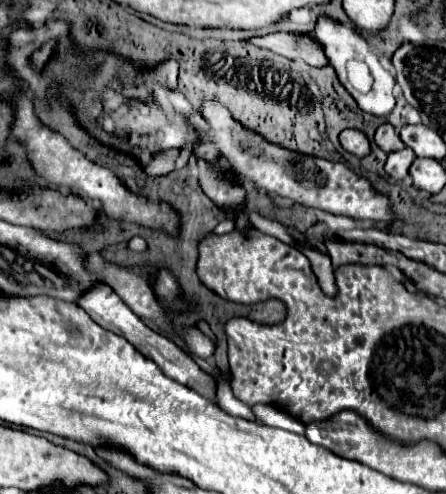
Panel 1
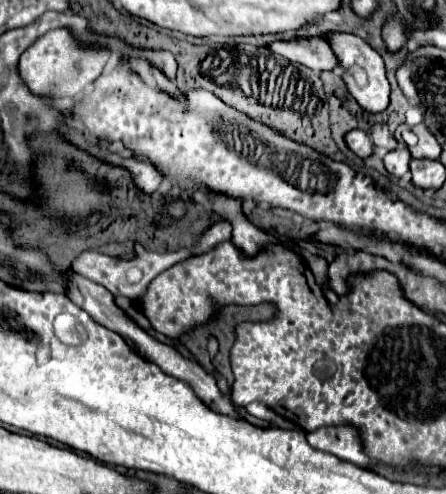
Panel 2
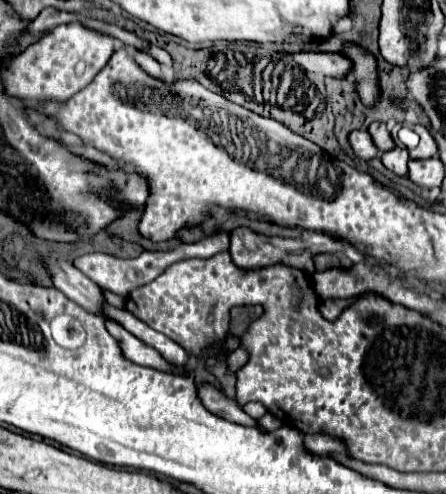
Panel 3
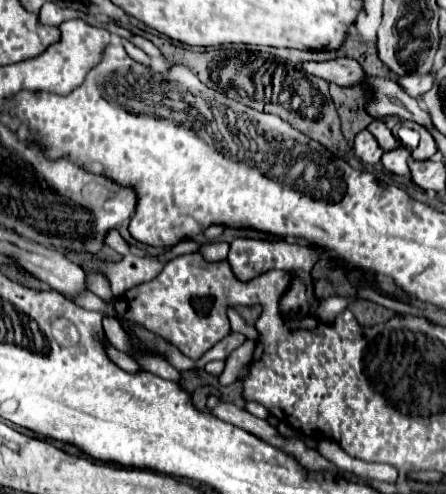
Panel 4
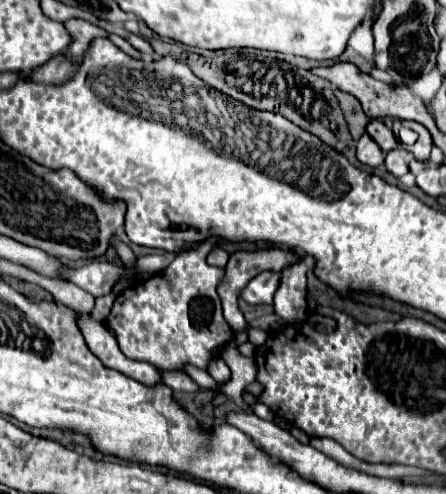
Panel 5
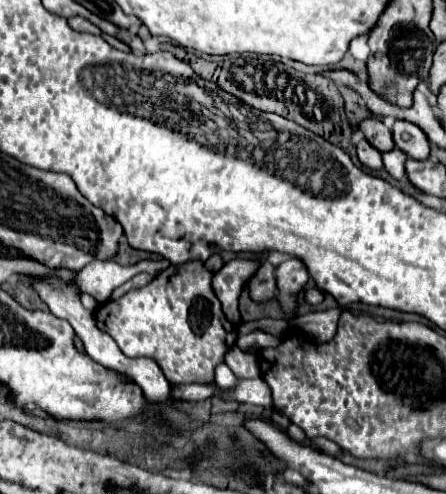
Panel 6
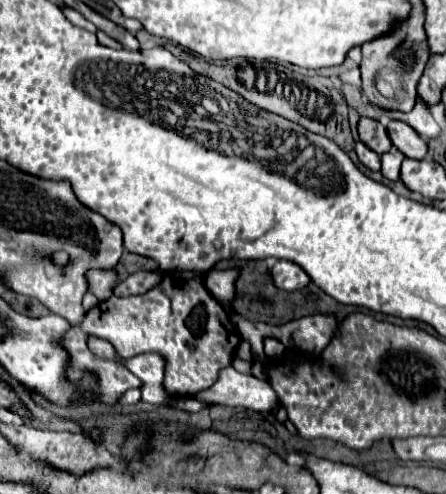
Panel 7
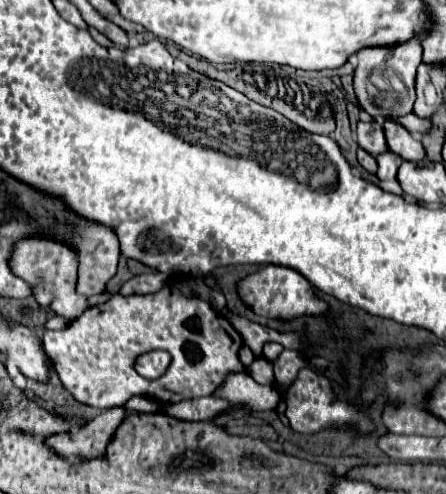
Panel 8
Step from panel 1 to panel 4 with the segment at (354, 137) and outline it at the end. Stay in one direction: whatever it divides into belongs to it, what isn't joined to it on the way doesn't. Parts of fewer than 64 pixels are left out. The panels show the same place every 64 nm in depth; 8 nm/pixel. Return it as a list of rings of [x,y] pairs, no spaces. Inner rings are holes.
[[[362,130],[358,136],[356,136],[356,140],[354,140],[354,152],[356,152],[356,156],[362,160],[362,162],[366,162],[366,164],[378,164],[380,162],[380,158],[382,158],[382,154],[384,154],[384,150],[376,144],[376,138],[368,132],[368,130]]]

